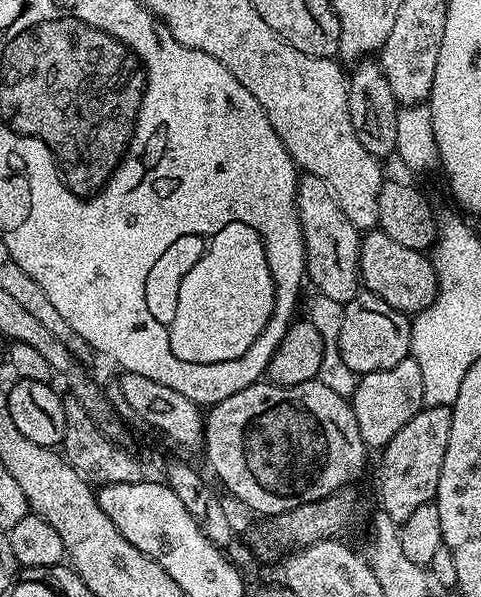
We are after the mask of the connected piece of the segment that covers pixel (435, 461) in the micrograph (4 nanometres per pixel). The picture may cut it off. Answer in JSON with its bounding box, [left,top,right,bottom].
[377,405,452,523]

